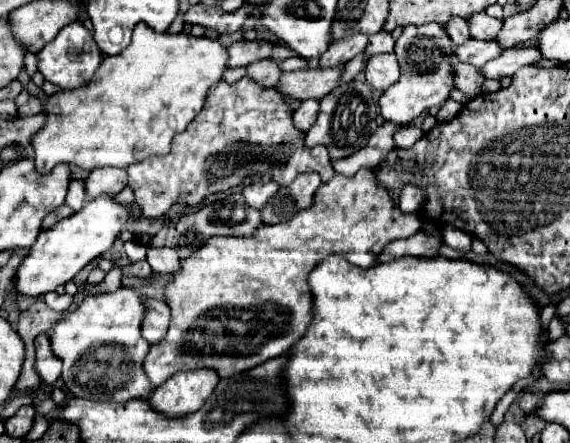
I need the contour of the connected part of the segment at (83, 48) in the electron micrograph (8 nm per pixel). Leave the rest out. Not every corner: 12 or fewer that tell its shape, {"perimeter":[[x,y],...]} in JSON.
{"perimeter":[[71,22],[37,54],[43,78],[59,88],[87,84],[101,50]]}

